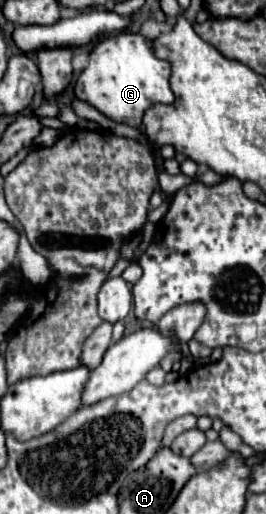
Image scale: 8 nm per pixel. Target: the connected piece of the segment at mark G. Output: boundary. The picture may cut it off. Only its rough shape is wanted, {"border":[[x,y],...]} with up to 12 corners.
{"border":[[140,33],[104,37],[74,95],[116,123],[172,103],[172,65]]}

